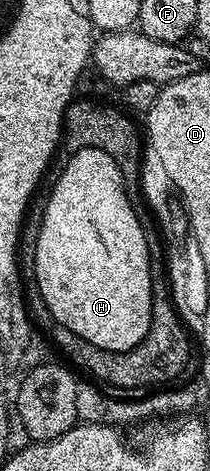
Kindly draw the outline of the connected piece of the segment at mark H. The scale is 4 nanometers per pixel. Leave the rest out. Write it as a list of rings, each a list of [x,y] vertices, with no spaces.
[[[81,145],[77,152],[65,163],[65,168],[61,171],[61,176],[53,183],[53,192],[49,195],[49,200],[45,203],[45,212],[39,215],[41,228],[37,234],[37,244],[32,247],[33,255],[33,275],[36,287],[41,290],[43,301],[51,313],[51,317],[59,325],[63,325],[69,331],[74,340],[82,344],[107,349],[108,351],[130,351],[143,337],[147,337],[147,329],[151,325],[151,305],[153,304],[153,280],[155,272],[149,264],[149,239],[145,236],[145,227],[141,224],[141,219],[137,216],[138,208],[129,199],[129,193],[125,189],[125,179],[121,176],[119,165],[103,149]]]

